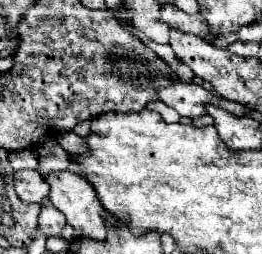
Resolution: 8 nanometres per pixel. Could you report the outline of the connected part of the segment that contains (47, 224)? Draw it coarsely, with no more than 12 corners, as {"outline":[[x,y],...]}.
{"outline":[[44,206],[38,218],[40,230],[62,238],[64,214],[54,206]]}

